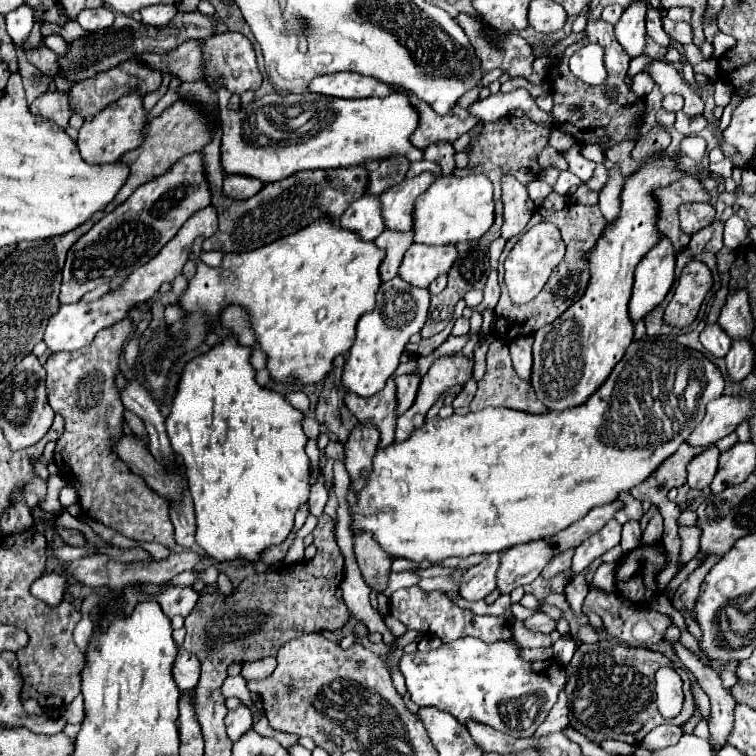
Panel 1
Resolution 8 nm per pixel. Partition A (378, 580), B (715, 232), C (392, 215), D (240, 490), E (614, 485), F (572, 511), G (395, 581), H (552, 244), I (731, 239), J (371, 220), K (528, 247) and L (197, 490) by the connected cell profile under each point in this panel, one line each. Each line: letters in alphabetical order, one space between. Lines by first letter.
A
B
C
D L
E F
G
H K
I
J

